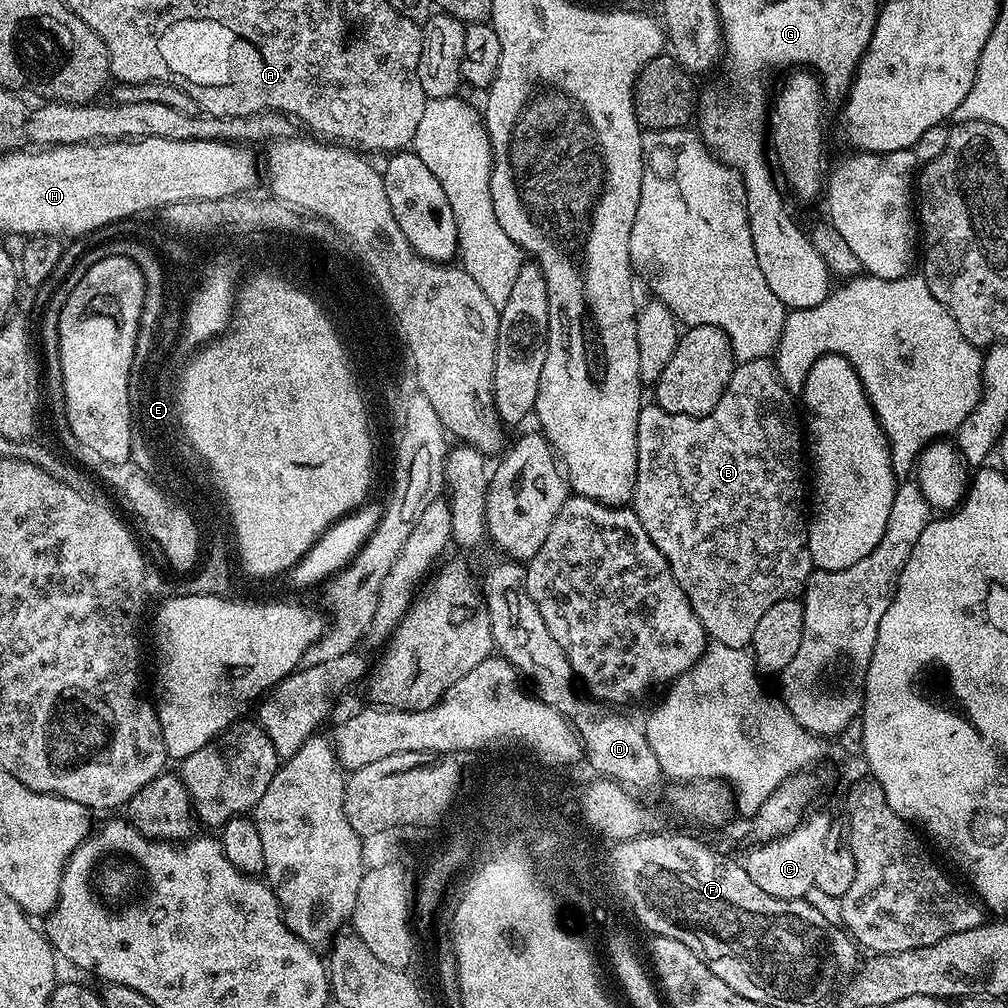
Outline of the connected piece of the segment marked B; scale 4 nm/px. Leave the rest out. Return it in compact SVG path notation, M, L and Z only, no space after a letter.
M771 359L766 360L751 360L745 364L737 363L736 369L732 371L730 382L726 386L726 390L722 394L722 398L718 402L718 406L714 406L714 410L710 410L710 414L705 416L687 416L686 414L670 414L666 410L662 410L654 402L648 402L643 405L638 414L638 470L636 471L636 485L634 486L634 494L630 501L630 507L636 513L638 522L642 522L642 530L646 530L646 534L650 534L650 542L654 542L654 546L658 546L658 550L666 558L666 562L670 566L670 570L674 574L674 578L678 582L678 586L682 586L682 590L686 594L686 598L690 598L690 606L694 606L694 614L698 614L698 618L702 622L704 631L715 643L725 644L726 646L734 646L735 648L748 648L752 642L754 634L754 626L758 626L759 620L762 619L762 614L766 614L766 610L770 610L770 606L774 606L774 602L786 600L795 597L797 593L803 589L808 583L808 579L812 577L814 565L810 558L810 550L808 549L808 520L806 512L804 516L804 468L806 472L806 440L802 435L802 420L796 417L796 408L792 405L794 400L793 393L789 392L782 381L780 374L776 370L776 365Z

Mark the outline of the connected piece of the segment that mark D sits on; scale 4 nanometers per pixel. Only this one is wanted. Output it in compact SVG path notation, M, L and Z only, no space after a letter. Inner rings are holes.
M511 558L499 559L485 570L484 580L482 576L484 605L490 614L495 651L509 660L521 677L528 679L529 676L533 684L531 687L540 699L568 719L580 737L586 760L588 756L596 771L593 773L617 780L625 788L640 794L654 791L662 781L662 773L643 727L635 724L630 717L623 716L620 713L623 711L613 710L607 703L576 693L576 671L570 666L566 654L562 654L562 646L554 642L542 614L538 614L538 606L534 606L534 598L530 598L526 590L525 565Z

